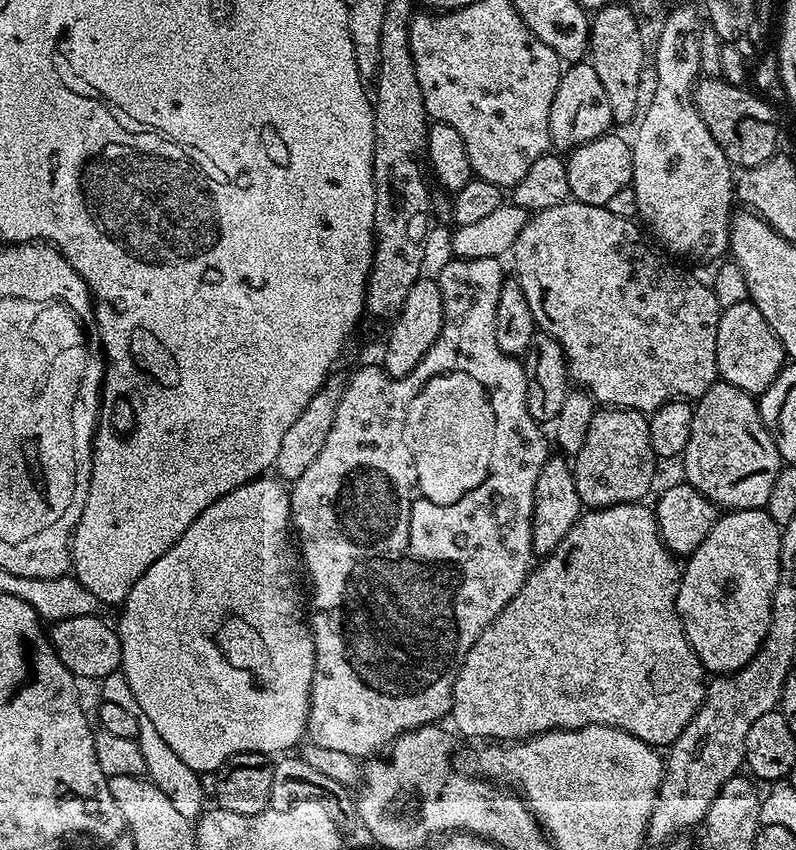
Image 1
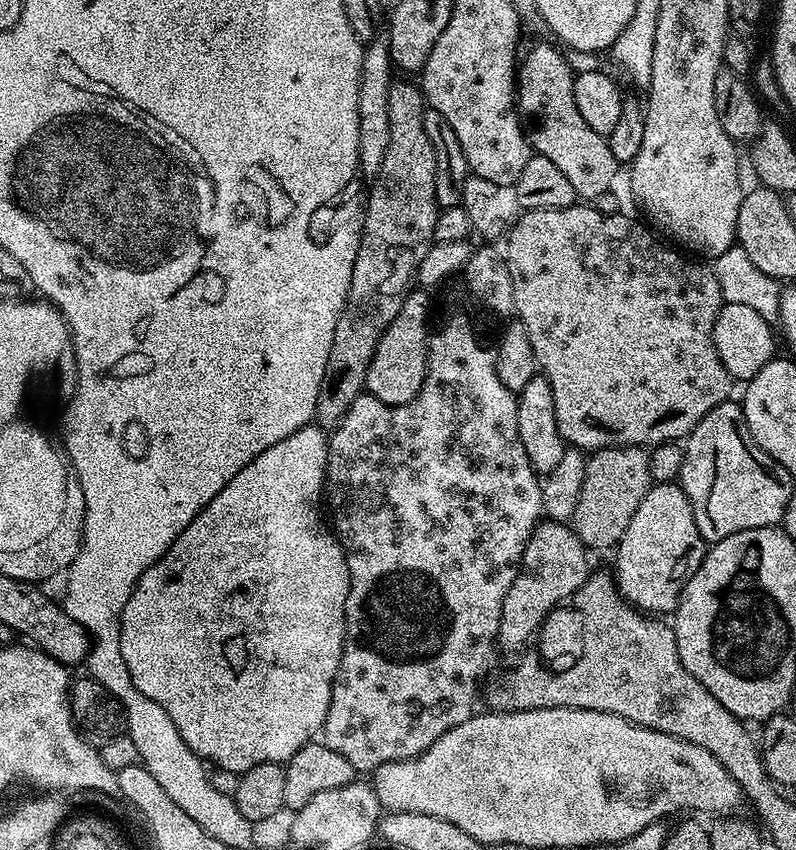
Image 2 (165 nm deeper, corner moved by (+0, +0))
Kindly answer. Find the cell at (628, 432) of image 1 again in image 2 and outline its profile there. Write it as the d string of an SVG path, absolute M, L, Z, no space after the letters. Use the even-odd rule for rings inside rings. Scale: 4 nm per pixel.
M640 446L599 448L587 457L587 462L582 494L578 498L570 527L576 531L585 549L612 550L620 543L622 534L626 534L626 526L630 526L630 518L634 518L638 502L642 502L654 483L650 478L648 452Z

